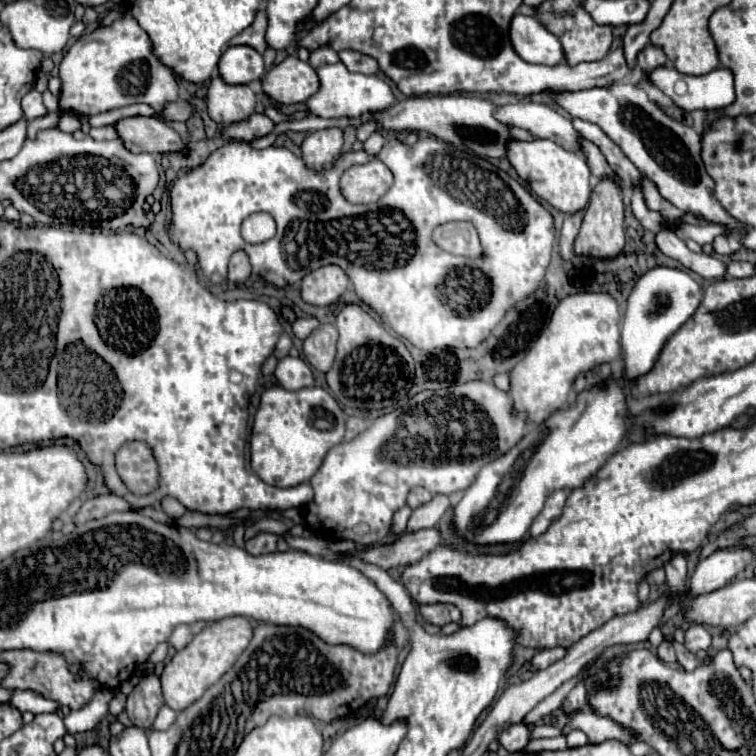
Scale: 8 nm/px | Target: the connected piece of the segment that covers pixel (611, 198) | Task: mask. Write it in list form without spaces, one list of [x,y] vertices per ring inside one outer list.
[[[602,179],[590,197],[590,203],[584,213],[584,221],[580,233],[576,237],[574,251],[576,255],[590,255],[596,259],[614,259],[624,249],[624,203],[622,203],[622,187],[612,179]]]

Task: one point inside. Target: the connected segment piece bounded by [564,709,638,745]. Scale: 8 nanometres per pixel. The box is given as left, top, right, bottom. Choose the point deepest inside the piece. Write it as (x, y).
(598, 728)

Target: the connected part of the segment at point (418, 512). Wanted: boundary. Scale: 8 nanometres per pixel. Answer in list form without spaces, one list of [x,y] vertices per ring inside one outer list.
[[[434,495],[428,503],[424,503],[422,507],[412,511],[406,531],[418,531],[418,529],[434,527],[436,521],[440,521],[440,517],[446,513],[448,507],[450,505],[448,505],[448,497],[446,495]]]

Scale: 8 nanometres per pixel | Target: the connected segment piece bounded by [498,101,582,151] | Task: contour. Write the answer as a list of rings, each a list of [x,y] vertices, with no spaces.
[[[516,103],[516,105],[504,105],[498,107],[498,119],[502,119],[502,123],[510,123],[514,127],[522,127],[526,131],[530,131],[534,137],[538,139],[550,139],[554,143],[558,143],[560,147],[568,149],[568,151],[582,151],[580,145],[580,137],[578,131],[574,131],[572,121],[562,117],[560,113],[556,113],[552,107],[542,105],[542,103]]]

